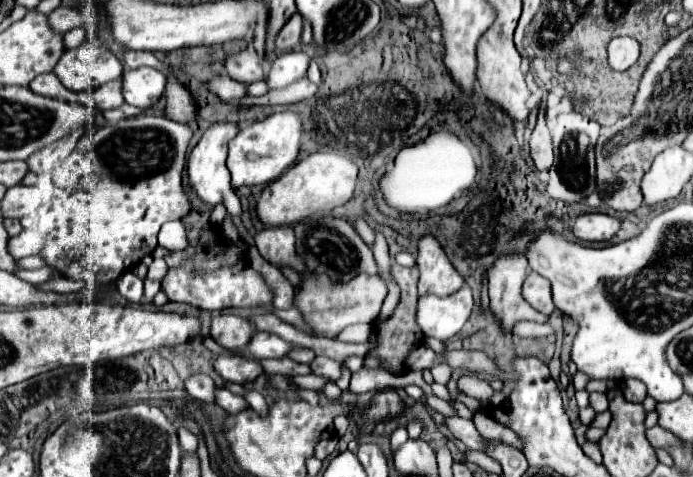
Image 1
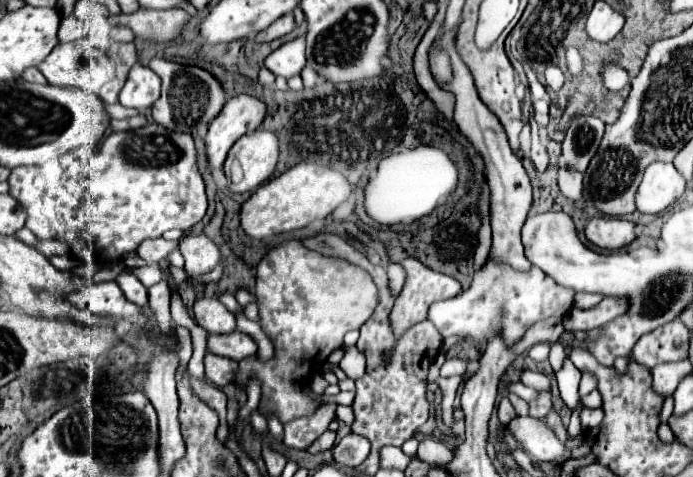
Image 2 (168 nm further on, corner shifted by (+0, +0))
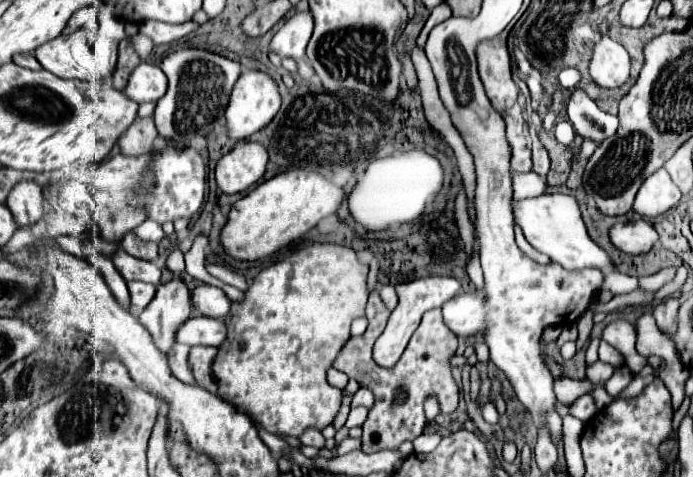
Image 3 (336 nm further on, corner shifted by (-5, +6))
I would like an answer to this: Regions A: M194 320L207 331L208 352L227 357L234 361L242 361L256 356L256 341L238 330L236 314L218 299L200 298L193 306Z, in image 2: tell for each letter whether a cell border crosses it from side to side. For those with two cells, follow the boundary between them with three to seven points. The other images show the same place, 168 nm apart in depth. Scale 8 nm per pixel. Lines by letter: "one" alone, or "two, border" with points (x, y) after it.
A: two, border (237, 330), (222, 333), (208, 334)

